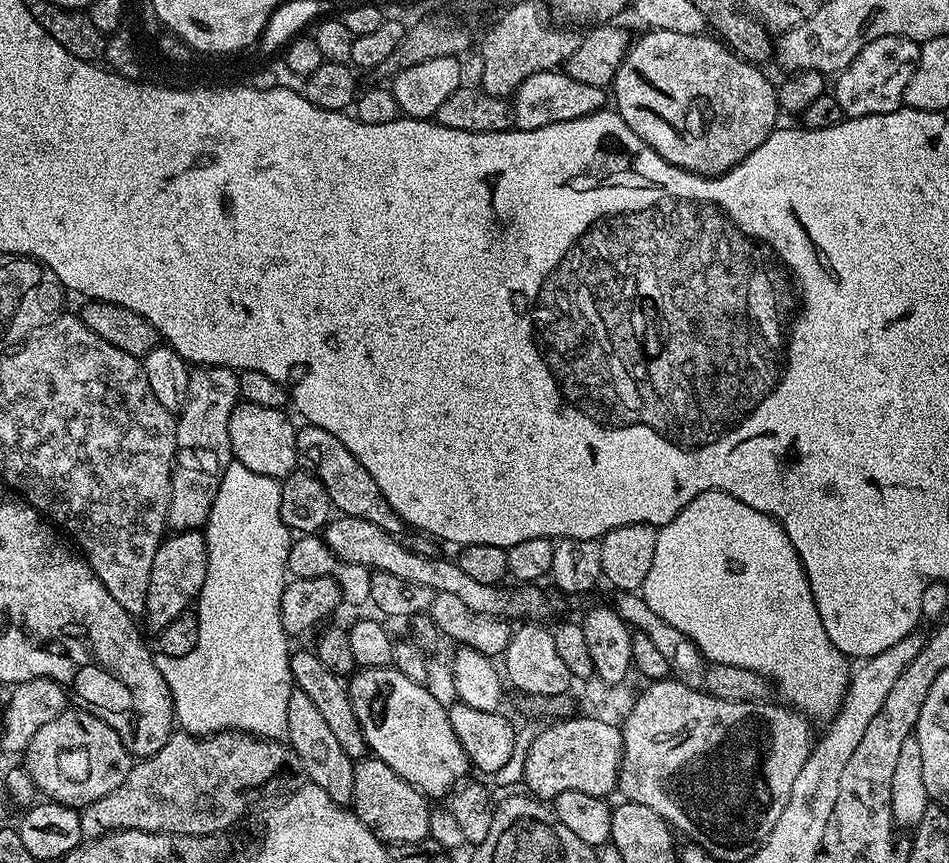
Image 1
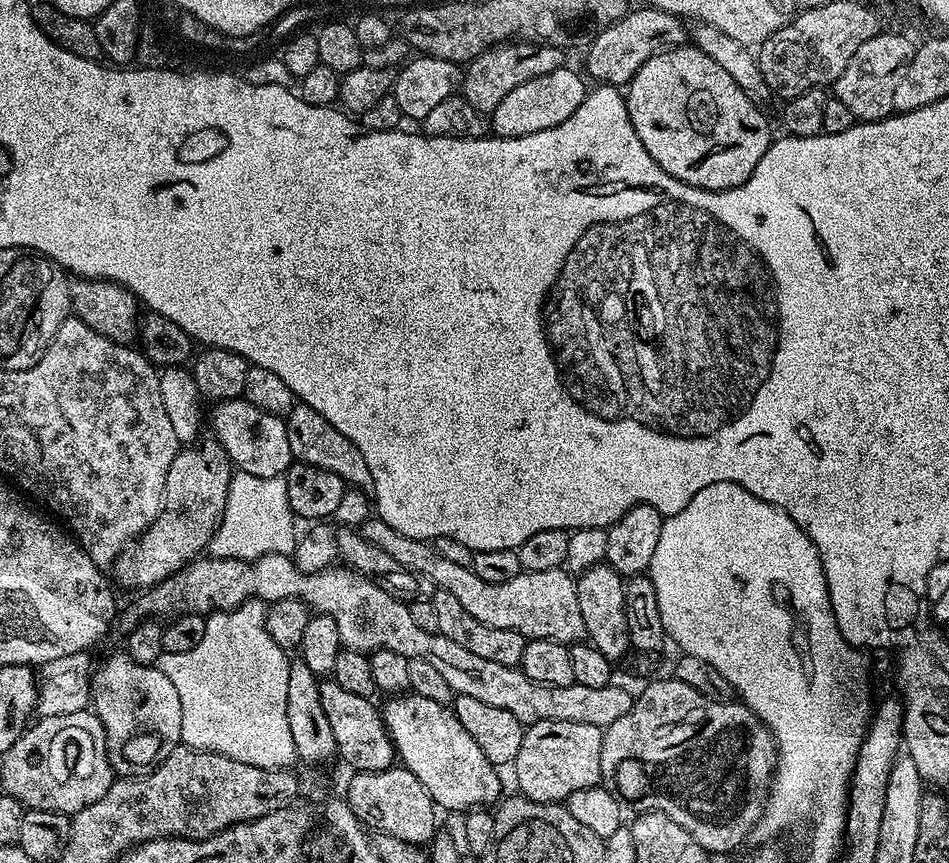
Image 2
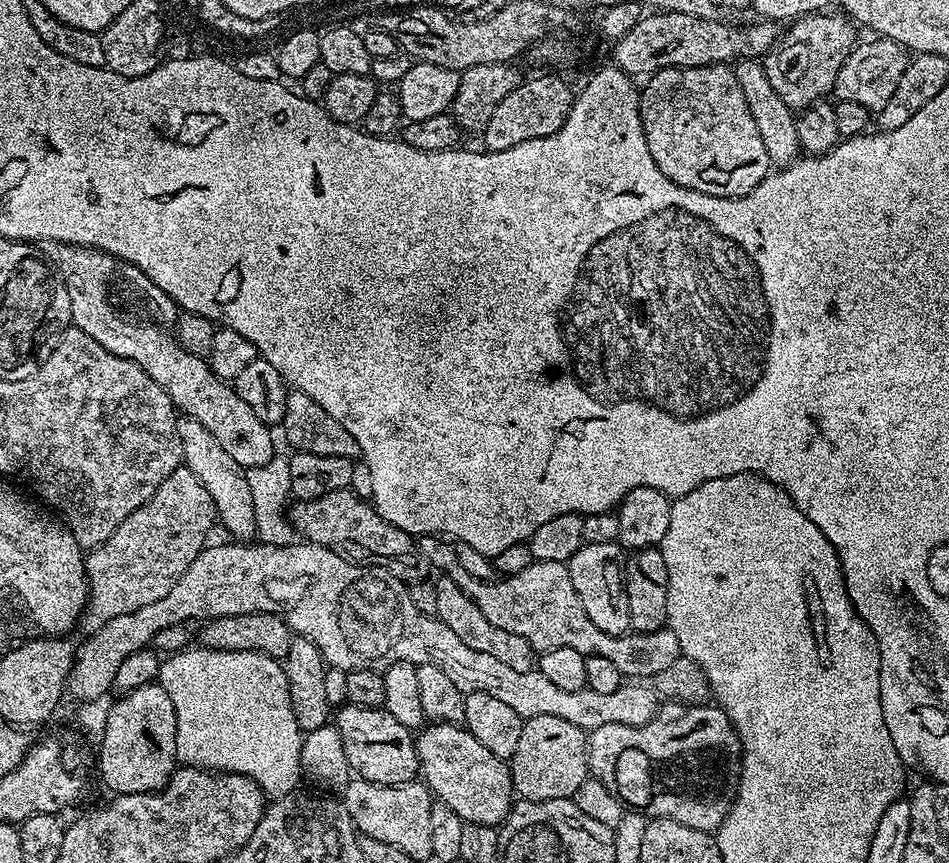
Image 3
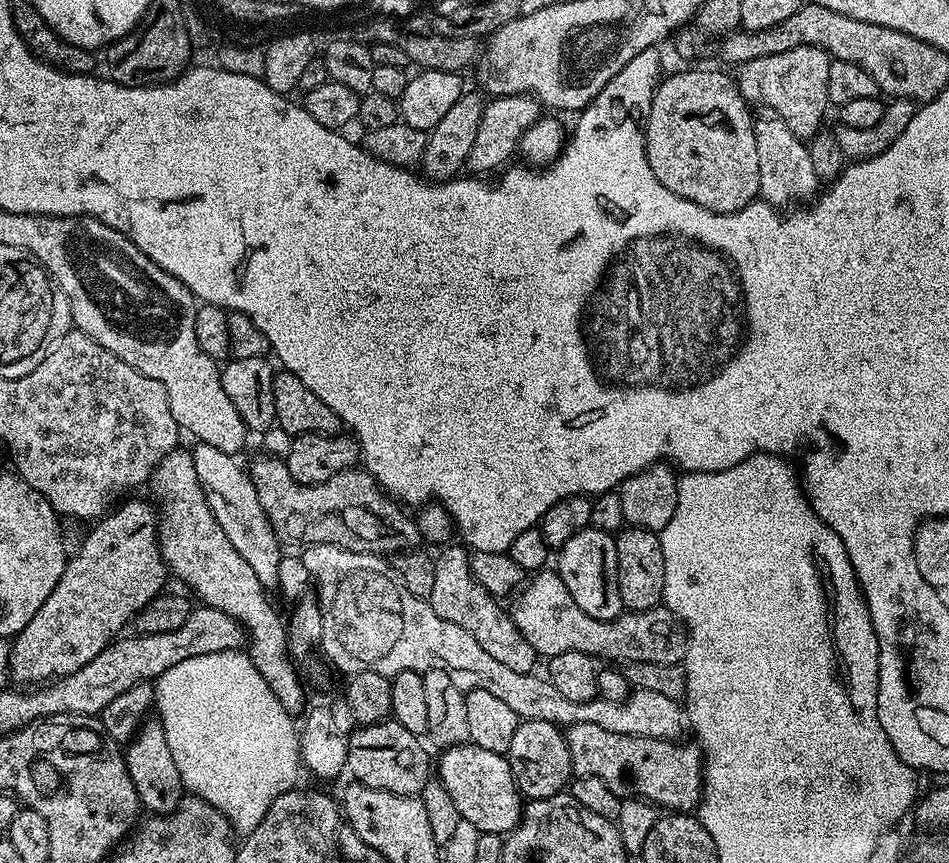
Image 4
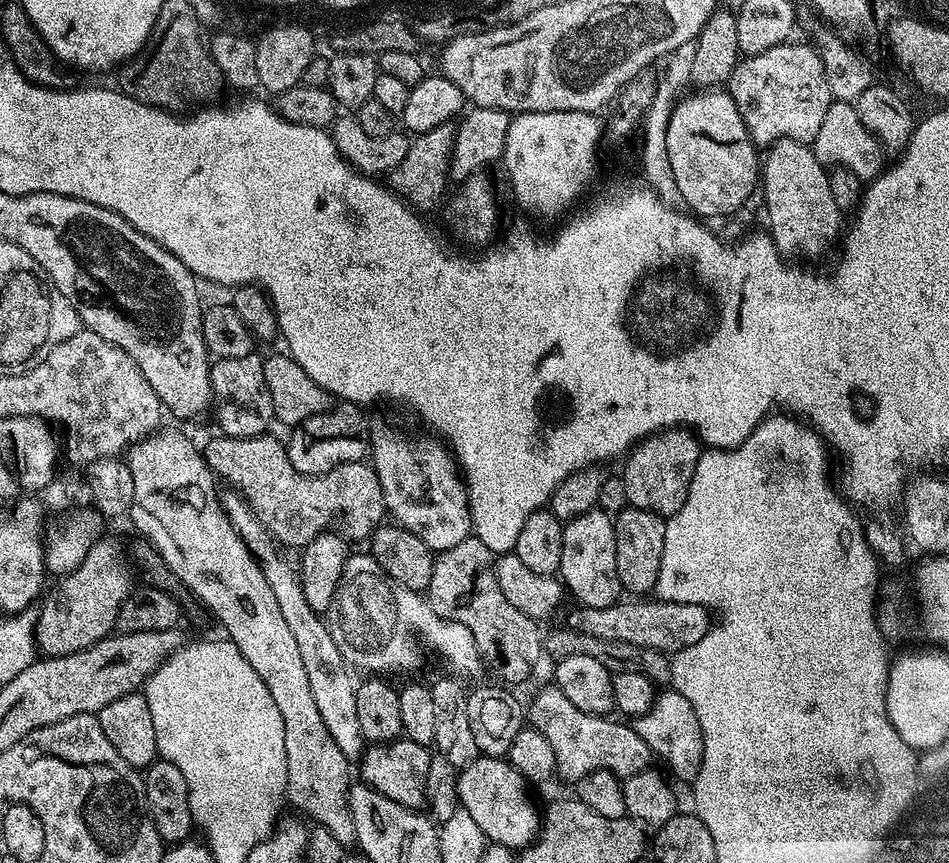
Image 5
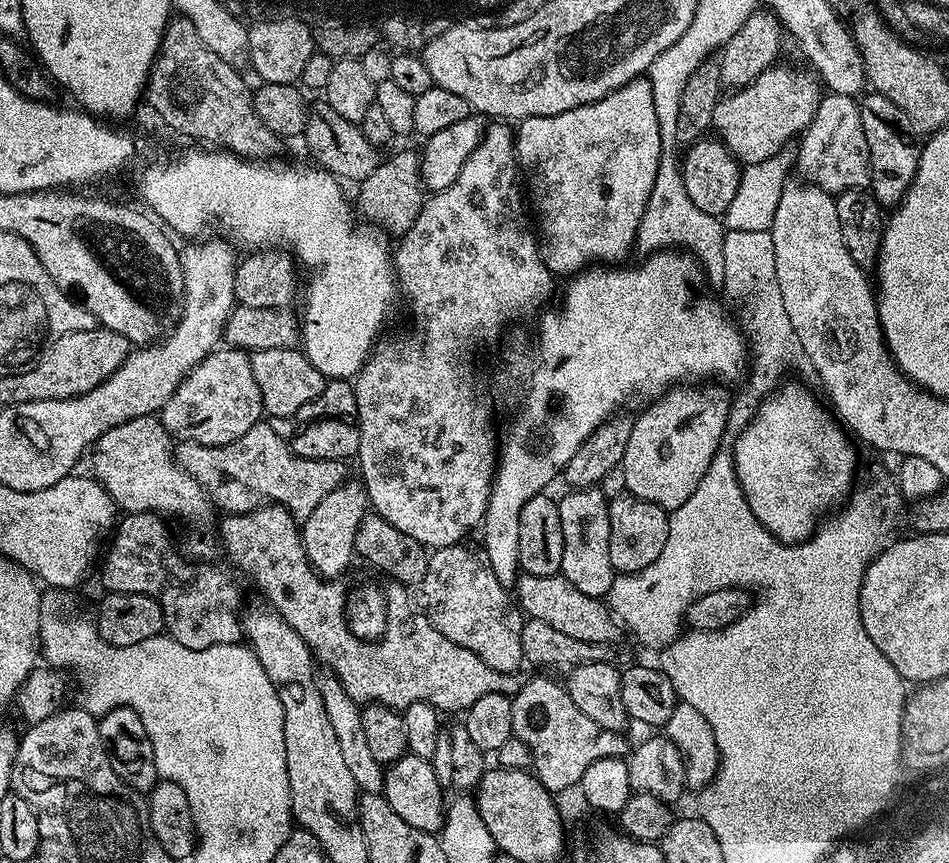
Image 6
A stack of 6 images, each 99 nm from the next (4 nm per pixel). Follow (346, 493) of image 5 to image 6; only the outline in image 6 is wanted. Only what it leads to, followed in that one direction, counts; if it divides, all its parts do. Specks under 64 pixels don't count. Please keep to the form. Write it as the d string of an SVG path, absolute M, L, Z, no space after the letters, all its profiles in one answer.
M267 422L254 425L242 438L238 438L229 444L222 446L202 446L201 444L189 444L180 442L175 445L174 455L176 463L180 464L194 478L208 497L212 500L217 509L225 508L223 511L228 514L239 514L241 512L253 512L261 504L278 504L287 508L288 513L298 522L303 522L314 514L314 506L326 498L334 489L345 483L345 465L338 460L311 460L302 458L292 453L292 446L289 441L278 438L274 430L270 430Z

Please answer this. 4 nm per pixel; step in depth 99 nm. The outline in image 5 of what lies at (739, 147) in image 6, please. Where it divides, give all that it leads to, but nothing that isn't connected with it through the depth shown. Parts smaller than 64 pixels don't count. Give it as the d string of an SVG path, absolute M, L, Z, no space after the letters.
M785 42L765 52L737 59L728 79L726 90L757 146L767 146L776 140L797 140L811 145L818 138L826 110L832 105L819 51L811 43L792 43Z

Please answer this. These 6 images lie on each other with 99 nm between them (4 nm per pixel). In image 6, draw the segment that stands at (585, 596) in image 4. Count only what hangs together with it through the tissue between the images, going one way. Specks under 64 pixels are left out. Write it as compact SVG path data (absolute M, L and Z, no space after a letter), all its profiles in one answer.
M599 487L573 488L565 491L564 497L559 497L558 514L562 518L562 566L560 572L583 594L604 598L612 588L614 573L610 562L610 514L608 513L609 497L600 493Z

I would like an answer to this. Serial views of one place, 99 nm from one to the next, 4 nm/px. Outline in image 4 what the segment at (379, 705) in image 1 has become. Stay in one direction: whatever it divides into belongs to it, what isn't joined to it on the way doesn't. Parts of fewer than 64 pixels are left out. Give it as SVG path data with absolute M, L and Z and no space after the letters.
M474 743L456 744L443 749L438 779L444 783L461 820L470 822L482 832L507 834L520 822L522 797L516 788L507 759L494 750L482 750Z

